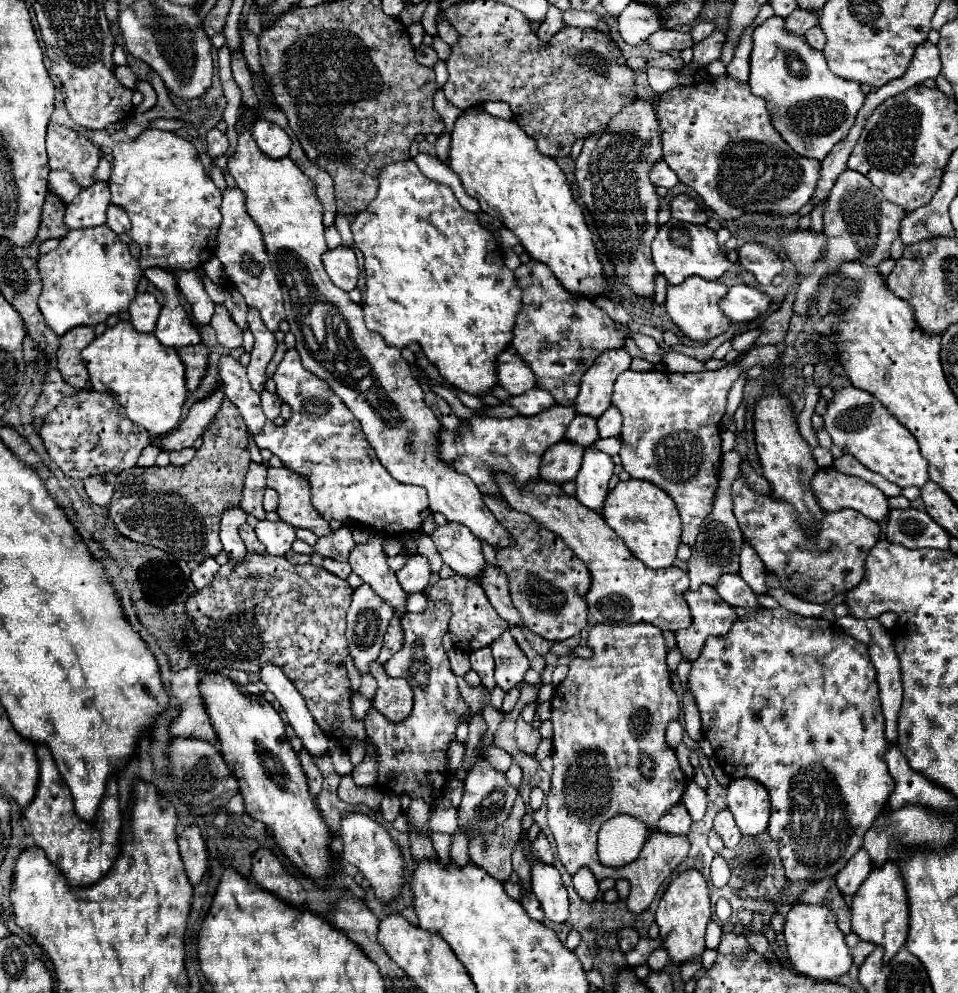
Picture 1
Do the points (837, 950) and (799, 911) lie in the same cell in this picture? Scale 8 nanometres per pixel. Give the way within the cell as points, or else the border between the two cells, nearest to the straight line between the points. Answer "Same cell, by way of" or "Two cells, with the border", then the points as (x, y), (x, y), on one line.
Same cell, by way of (827, 950), (815, 925)

